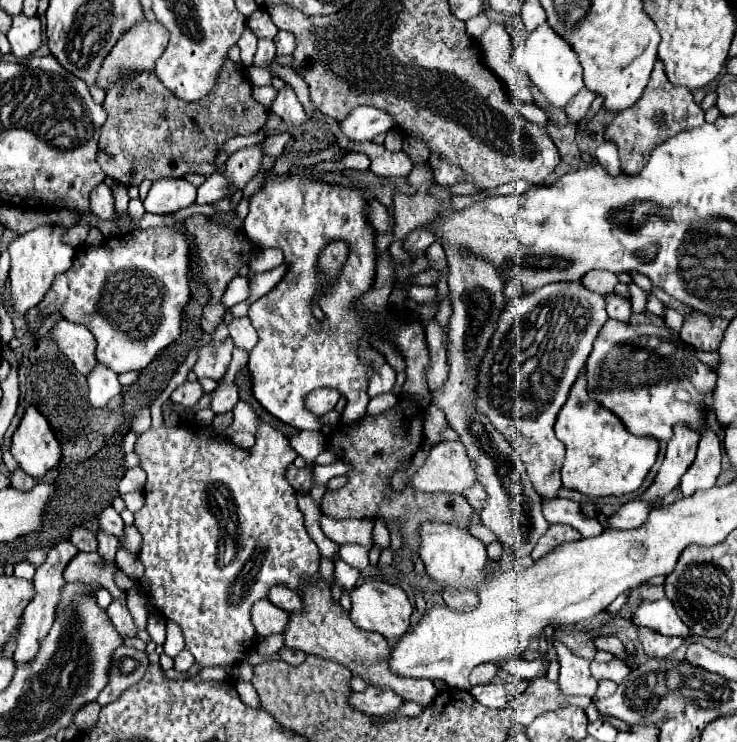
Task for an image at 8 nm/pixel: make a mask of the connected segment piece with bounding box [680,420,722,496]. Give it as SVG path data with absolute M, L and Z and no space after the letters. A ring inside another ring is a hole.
M708 420L706 428L702 428L702 438L698 444L698 454L688 472L680 480L680 488L684 496L694 494L696 490L706 490L716 484L716 478L720 474L720 436L714 428L710 428L712 422Z

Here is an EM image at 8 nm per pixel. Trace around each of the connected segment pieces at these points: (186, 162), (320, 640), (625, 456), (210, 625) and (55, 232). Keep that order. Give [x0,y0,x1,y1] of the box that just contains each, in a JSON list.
[[96,58,268,186],[283,574,438,706],[554,368,658,496],[134,418,320,668],[8,224,76,312]]

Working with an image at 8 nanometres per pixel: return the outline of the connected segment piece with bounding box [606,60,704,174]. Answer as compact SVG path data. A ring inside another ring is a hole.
M656 60L648 86L644 88L642 98L636 106L616 114L612 124L606 130L606 140L614 140L620 152L620 168L624 174L638 174L648 164L648 154L660 146L660 142L670 136L692 130L704 124L704 110L694 102L692 92L686 86L672 86L664 74L664 64Z

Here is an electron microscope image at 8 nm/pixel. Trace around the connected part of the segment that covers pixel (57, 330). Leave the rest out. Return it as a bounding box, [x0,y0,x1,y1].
[50,318,96,376]

